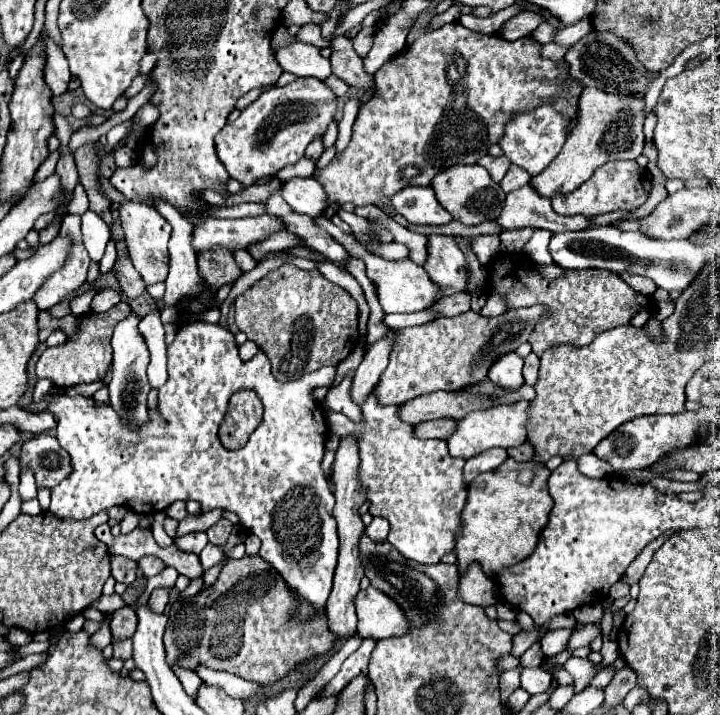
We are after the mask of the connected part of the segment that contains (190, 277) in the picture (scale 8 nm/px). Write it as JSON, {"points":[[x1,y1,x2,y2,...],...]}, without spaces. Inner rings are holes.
{"points":[[155,199,153,207,173,225,173,235,169,239,169,275,165,279,165,305,175,305,181,297,203,295,205,285,197,271,197,257,191,247,193,225,163,199]]}

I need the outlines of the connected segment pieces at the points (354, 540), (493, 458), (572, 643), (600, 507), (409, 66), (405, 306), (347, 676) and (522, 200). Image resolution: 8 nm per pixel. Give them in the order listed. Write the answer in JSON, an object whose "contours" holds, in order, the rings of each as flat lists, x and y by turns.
{"contours":[[[343,439,339,443,339,449,335,453,335,461,331,465,331,479,335,485,335,509,333,509,333,517,337,519,337,533,339,533,339,561,335,567,335,577,333,577,333,591,329,595,329,603,327,603,327,623,329,623,329,631,333,631,333,635,337,637,337,641,353,637,355,635,355,625,357,625,357,615,355,615,355,607,353,607,353,597,359,591,359,581,363,577,363,565,361,565,361,557,359,557,359,539,363,535,363,521,359,517,359,507,365,503,365,495,361,493,359,481,357,481,357,471,359,471,359,451,357,451,357,443,353,439]],[[489,449,489,451,469,459,465,463,465,469,463,469,465,483,471,483,473,477,477,477,479,473,487,473,493,467,499,467,505,459,507,459,507,451,505,449]],[[585,625,581,631,575,631,575,633,571,635,571,639,569,639,569,643,567,643,567,649,569,649,569,651,575,651,575,649,579,649,579,647,587,647,599,633,601,633,599,627,595,627,595,625]],[[565,459,549,477,549,495,555,501,555,507,549,515,547,527,539,535,537,549,517,563,515,567,505,569,497,575,497,587,501,597,519,611,525,611,533,617,535,627,549,623,555,615,571,613,585,603,605,601,613,583,617,583,629,563,641,553,641,549,663,535,665,531,683,531,695,529,701,521,701,501,687,503,677,497,677,493,661,493,651,483,625,485,619,477,589,479,577,471,575,459]],[[453,21,449,25,443,25,439,27,437,31,429,31,429,33,423,33,411,47,407,47,405,51,401,51,399,55,395,55,391,61,387,61,377,73,375,73,375,85,377,85,377,93,373,99,369,99,359,115,357,115,357,121,353,125,353,137,351,137,351,143,349,147,345,149,345,153,341,157,335,157,325,169,317,169,315,171,315,177,319,179,319,183,323,185,323,189,327,191,327,197,329,197,329,203,347,203,351,201,353,205,375,205,383,199,389,199,393,197,397,191,401,191,403,187,409,187,409,185,429,185,431,179,451,167,451,165,473,165,479,161,479,157,483,157,487,153,487,149,495,143,499,143,501,135,503,135,503,129,505,129,505,123,507,119,511,119,513,113,519,113,519,111,531,111,533,107,545,103,545,99,551,99,555,97,557,101,557,109,563,113,563,115,569,115,569,119,575,117,575,111,577,111,577,97,581,95,581,85,577,87,571,87,571,89,565,89,563,83,569,79,569,67,567,63,565,65,559,65,555,61,549,61,549,59,541,59,541,45,533,39,533,37,523,37,523,39,517,39,517,41,505,41,501,39,497,33,495,35,483,35,483,33,475,33,475,31,469,31,465,29,459,21]],[[319,216,314,219,316,225,327,231,352,257,358,257,367,263,367,277,369,281,373,281,375,291,377,291,377,299,381,303,381,309,385,313,415,313,421,311,425,307,431,305,431,301,437,295,437,285,431,283,429,275,425,273,423,267,415,265,411,259,403,259,403,261,387,261,381,259,377,255,369,255,364,247,355,239,352,234,346,234,334,225,330,219]],[[363,639,361,647,345,659,345,663,341,665,341,671,329,681,329,691,339,693,345,687,345,683,349,683,353,677,357,677,357,673,359,675,367,673,367,661,369,661,373,647,375,647,373,639]],[[531,185,507,193,501,215,495,219,503,231,521,227,541,227,553,233,557,231,581,231,589,229,589,217,561,217,551,209,551,201,533,193]]]}

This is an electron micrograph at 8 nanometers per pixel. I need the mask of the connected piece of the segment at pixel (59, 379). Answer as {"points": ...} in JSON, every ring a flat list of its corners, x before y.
{"points":[[121,301,115,307,111,307,105,313,85,313,79,317,81,329,75,337,69,337,65,345,61,347,49,347,43,351,43,355,37,361,37,377,39,379,51,379,57,387,73,387,79,383,95,383,105,379,107,369,111,367,111,335,119,321,131,315,129,303]]}

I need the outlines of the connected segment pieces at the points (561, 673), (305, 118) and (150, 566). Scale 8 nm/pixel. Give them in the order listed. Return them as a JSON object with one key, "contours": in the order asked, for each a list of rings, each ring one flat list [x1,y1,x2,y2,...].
{"contours":[[[542,665,542,668,557,677,558,685,566,686,574,684,572,676,563,667,556,667,555,669,553,669,549,666]],[[299,77,299,79,295,79,293,83,289,83,285,87,273,87,269,91,263,91,255,103,251,103,245,111,241,111,237,121,225,125,215,137,217,157,221,159,221,163,225,165,227,173,233,179,237,179,243,185,253,185,253,181,257,181,259,177,273,175,279,169,283,169,285,165,297,163,303,157,305,147,313,139,325,135,329,123,337,119,337,113,339,113,337,97,327,87,325,81,315,79,315,77]],[[143,557,143,559,139,559,139,567,143,569,143,575,149,579,149,577,153,577,153,575,157,575,157,573,161,573,167,565,165,563,161,563,161,559,157,559,157,557]]]}

